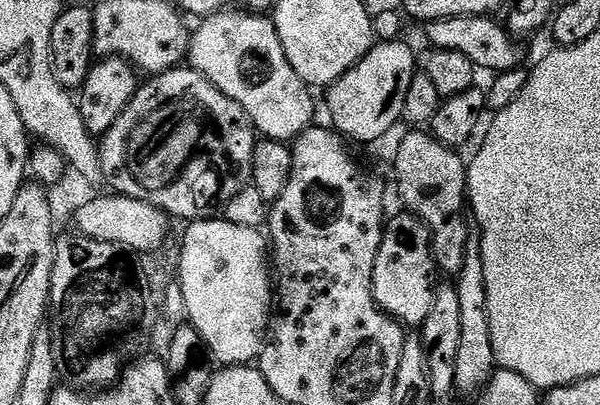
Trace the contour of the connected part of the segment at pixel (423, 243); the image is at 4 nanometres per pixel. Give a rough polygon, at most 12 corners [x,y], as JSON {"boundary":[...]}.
{"boundary":[[390,216],[375,255],[375,303],[402,326],[431,311],[429,230]]}

